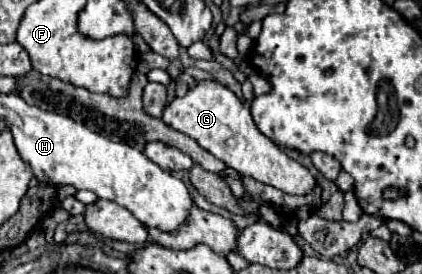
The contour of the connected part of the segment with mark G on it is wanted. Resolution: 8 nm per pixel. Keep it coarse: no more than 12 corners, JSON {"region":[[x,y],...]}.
{"region":[[198,81],[162,121],[240,175],[308,195],[310,171],[228,87]]}

